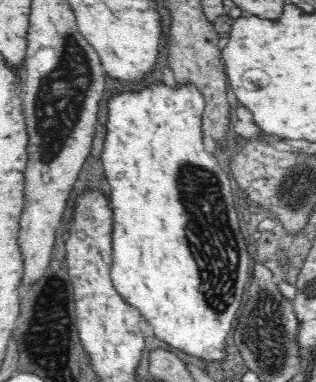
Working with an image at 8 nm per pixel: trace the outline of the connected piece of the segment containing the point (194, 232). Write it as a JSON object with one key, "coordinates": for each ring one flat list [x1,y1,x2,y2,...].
{"coordinates":[[147,82,147,84,139,86,137,90,125,90,125,92,117,90,109,98,109,104,107,104,109,109,107,124,105,124,107,126,107,136,105,136,101,160,103,160,104,172,109,186,111,186,110,207,113,212,111,240,114,253,110,277,115,289,129,305,135,307,141,313,141,318,144,317,151,324,154,336,166,342,171,348,200,359,223,360,228,355,223,347,225,340,227,340,227,332,231,332,233,316,239,310,241,296,243,296,243,292,246,291,247,284,251,280,249,270,252,268,253,261,247,253,245,240,243,240,241,229,239,229,239,218,235,210,229,176,221,169,217,157,205,152,202,132,205,106,205,100,201,92,192,84,167,86,164,82]]}

